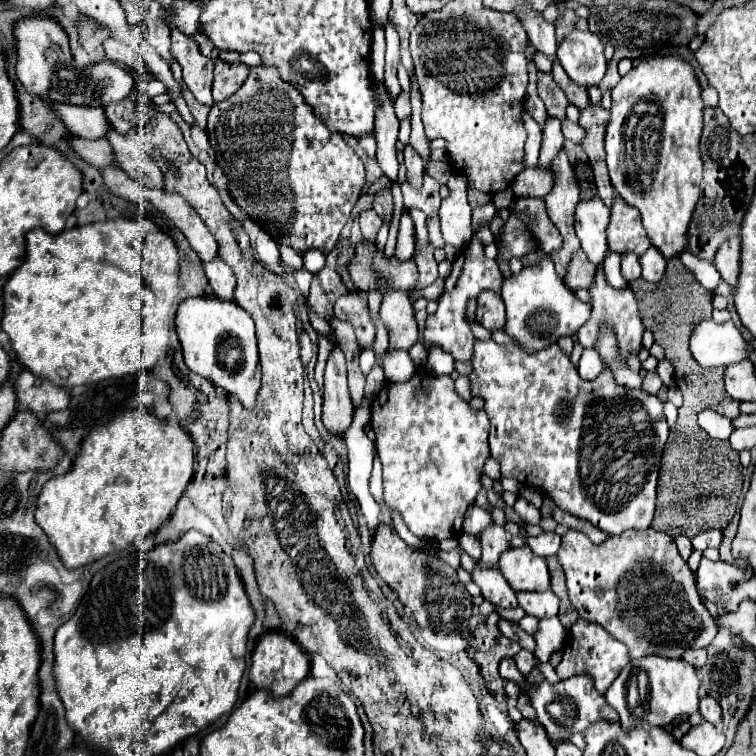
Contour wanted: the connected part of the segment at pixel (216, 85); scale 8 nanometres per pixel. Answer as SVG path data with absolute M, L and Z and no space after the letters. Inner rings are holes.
M215 60L213 74L213 100L221 102L241 88L247 78L247 68L245 64L227 64L223 60Z

